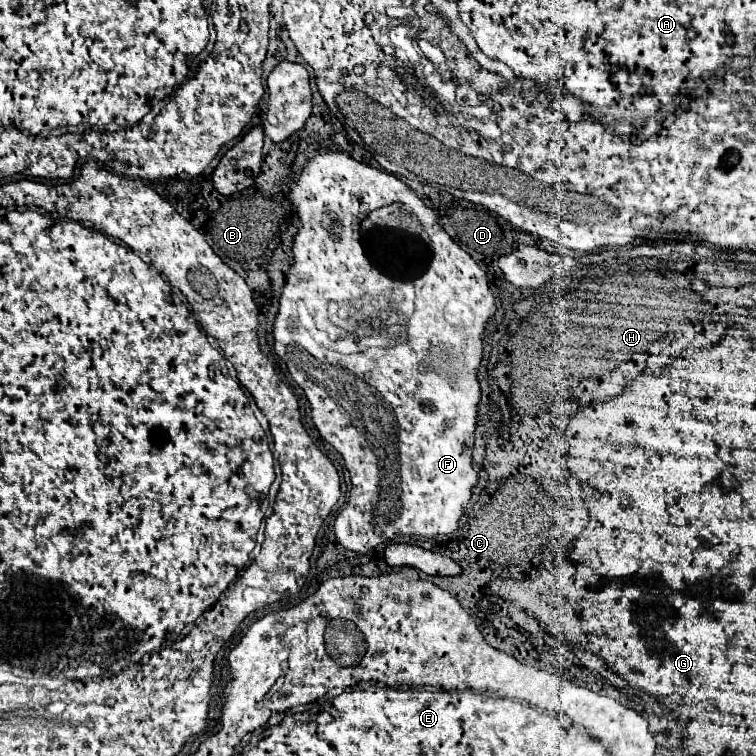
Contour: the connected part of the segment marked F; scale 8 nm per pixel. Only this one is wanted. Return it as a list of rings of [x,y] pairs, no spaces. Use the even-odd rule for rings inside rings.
[[[320,152],[316,154],[296,184],[290,190],[290,202],[298,210],[300,216],[300,232],[294,238],[294,266],[286,278],[280,296],[280,310],[274,322],[274,346],[278,356],[286,362],[296,384],[306,392],[312,406],[312,420],[320,432],[320,436],[330,442],[344,458],[344,464],[350,472],[352,490],[348,506],[336,516],[334,532],[336,540],[358,554],[368,554],[382,542],[390,542],[394,536],[436,536],[436,534],[452,534],[458,530],[458,520],[470,500],[472,488],[478,482],[478,474],[472,468],[472,446],[474,446],[474,430],[480,402],[480,382],[476,378],[480,358],[482,358],[482,332],[486,322],[494,316],[494,296],[488,288],[486,274],[478,268],[478,264],[444,232],[438,224],[434,212],[396,176],[372,168],[368,164],[352,160],[344,152]],[[388,308],[398,308],[400,316],[408,318],[408,342],[398,344],[394,348],[370,346],[370,328],[380,328],[380,322],[388,320],[382,316]]]

